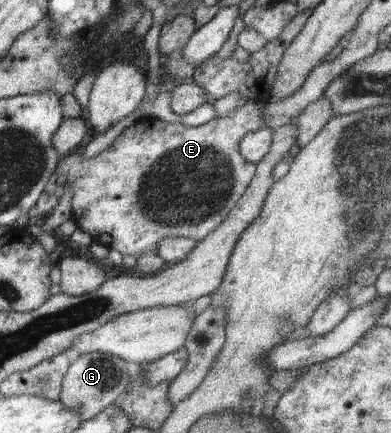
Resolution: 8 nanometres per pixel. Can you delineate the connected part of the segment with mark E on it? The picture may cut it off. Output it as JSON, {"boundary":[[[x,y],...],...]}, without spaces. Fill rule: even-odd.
{"boundary":[[[266,96],[246,99],[237,109],[208,119],[199,126],[166,123],[150,114],[146,115],[127,125],[105,150],[93,158],[82,158],[80,153],[60,158],[44,191],[57,198],[69,191],[72,194],[71,218],[80,230],[90,234],[93,241],[114,248],[121,255],[129,254],[136,258],[142,252],[155,253],[157,241],[167,237],[182,236],[201,240],[223,220],[253,179],[256,164],[242,158],[238,144],[242,136],[262,127],[260,106],[266,103]],[[59,176],[65,176],[63,184],[57,184]]]}

